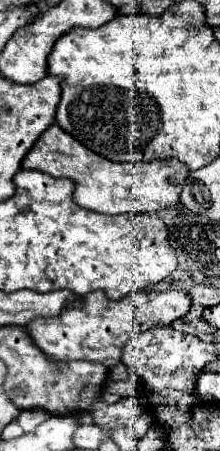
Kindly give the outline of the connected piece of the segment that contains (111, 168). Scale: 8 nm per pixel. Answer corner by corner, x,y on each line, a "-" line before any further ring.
56,123
50,125
22,161
22,169
36,169
52,177
74,181
74,203
82,209
98,213
152,213
172,207
180,201
180,183
186,181
188,169
180,161
148,161
148,163
112,163
84,149
76,139
64,133

